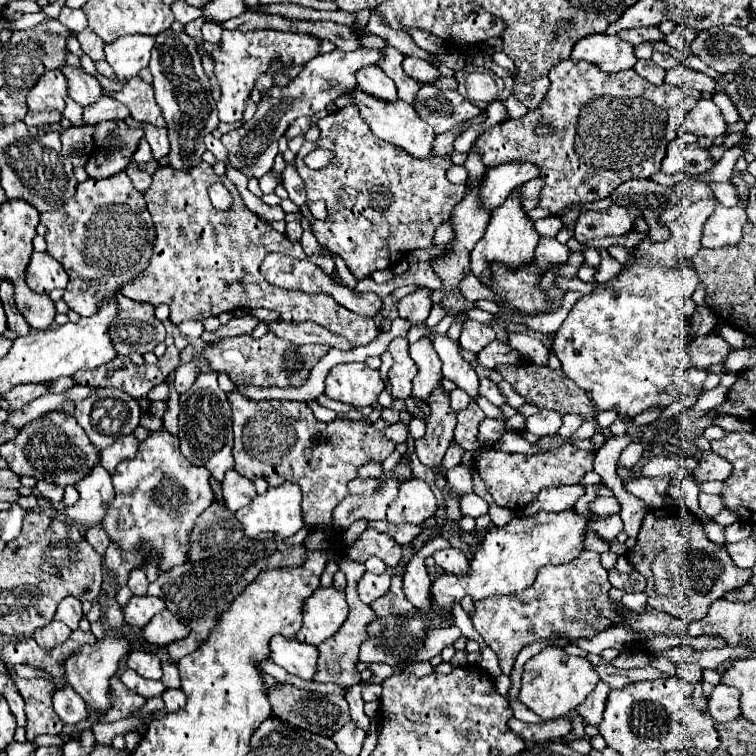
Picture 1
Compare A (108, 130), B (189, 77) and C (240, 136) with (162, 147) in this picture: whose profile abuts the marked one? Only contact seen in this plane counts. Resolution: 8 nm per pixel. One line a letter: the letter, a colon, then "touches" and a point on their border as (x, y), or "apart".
A: touches (135, 127)
B: touches (168, 141)
C: apart

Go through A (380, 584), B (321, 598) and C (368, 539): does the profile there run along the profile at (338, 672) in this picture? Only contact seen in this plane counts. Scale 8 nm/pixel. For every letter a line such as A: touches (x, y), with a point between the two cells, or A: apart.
A: touches (357, 590)
B: touches (343, 621)
C: touches (353, 559)

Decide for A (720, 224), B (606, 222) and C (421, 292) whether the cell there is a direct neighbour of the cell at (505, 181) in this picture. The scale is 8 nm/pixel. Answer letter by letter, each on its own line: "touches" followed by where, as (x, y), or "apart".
A: apart
B: apart
C: apart

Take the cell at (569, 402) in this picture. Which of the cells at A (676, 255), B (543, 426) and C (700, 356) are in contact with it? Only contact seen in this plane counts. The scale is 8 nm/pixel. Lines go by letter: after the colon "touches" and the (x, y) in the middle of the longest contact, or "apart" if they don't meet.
A: touches (580, 388)
B: touches (551, 410)
C: apart

